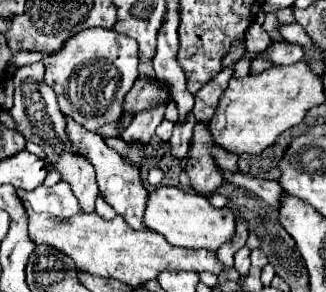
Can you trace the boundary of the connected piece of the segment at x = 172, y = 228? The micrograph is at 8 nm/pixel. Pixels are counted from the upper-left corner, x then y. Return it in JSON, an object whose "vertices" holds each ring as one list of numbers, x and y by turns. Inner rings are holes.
{"vertices":[[158,186,148,194,144,226,162,234,172,246,218,250,234,234,234,214,228,208,214,208,200,194,188,194,172,186]]}

